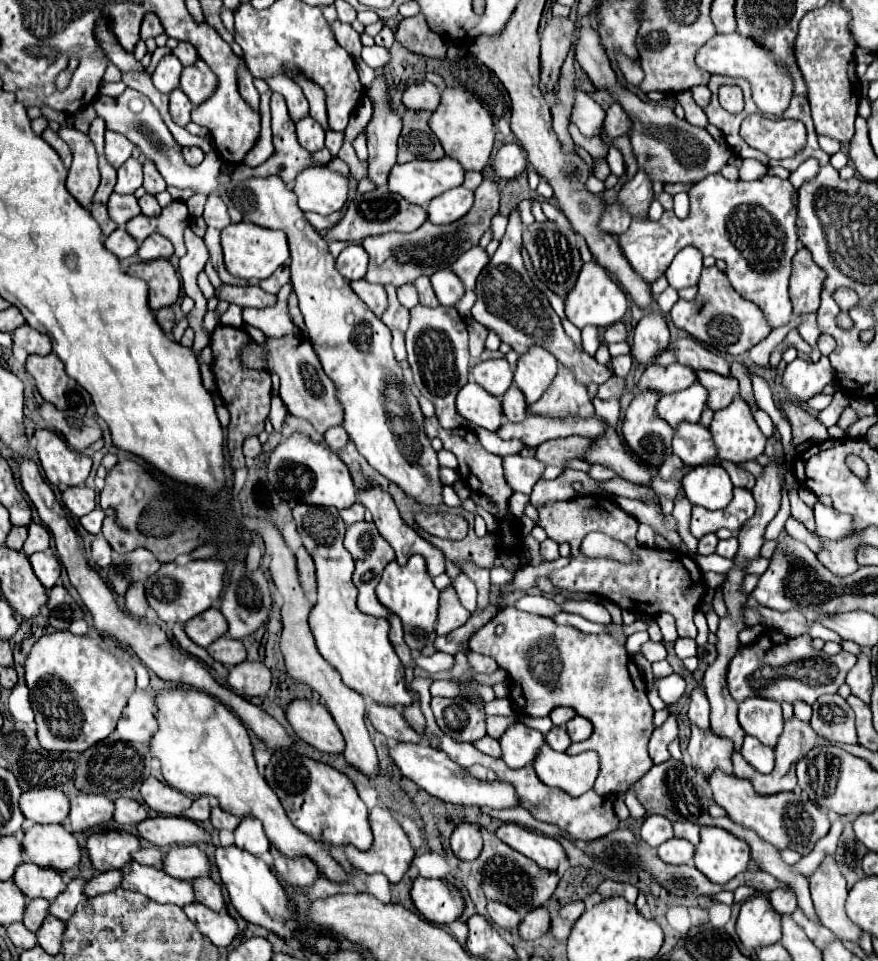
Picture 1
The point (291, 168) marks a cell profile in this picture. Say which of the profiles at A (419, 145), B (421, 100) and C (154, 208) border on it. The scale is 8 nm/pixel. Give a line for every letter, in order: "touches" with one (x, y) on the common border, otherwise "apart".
A: apart
B: apart
C: apart

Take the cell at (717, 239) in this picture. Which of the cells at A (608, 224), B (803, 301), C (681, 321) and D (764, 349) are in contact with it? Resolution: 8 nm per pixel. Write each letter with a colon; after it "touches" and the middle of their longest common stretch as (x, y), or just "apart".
A: touches (626, 229)
B: touches (789, 281)
C: touches (747, 300)
D: touches (784, 325)

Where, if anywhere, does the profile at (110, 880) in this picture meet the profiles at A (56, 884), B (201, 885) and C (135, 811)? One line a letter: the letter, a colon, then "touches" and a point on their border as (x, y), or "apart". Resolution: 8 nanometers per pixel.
A: apart
B: apart
C: apart

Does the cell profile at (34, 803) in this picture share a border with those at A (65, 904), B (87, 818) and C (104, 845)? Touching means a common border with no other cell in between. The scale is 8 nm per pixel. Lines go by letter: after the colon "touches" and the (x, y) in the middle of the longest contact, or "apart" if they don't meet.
A: apart
B: touches (69, 807)
C: apart

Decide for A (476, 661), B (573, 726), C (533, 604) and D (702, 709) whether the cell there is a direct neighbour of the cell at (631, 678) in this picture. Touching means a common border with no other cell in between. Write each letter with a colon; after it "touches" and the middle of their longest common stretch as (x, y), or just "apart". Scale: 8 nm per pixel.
A: touches (488, 656)
B: touches (592, 731)
C: touches (539, 615)
D: apart

